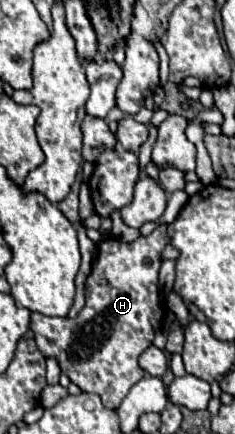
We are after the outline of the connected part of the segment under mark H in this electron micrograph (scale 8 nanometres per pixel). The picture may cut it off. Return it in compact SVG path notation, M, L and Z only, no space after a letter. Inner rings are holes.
M159 224L149 236L139 236L133 242L117 238L99 242L99 256L87 276L87 302L77 314L77 330L81 334L75 334L75 320L31 314L31 330L39 350L57 358L69 380L83 392L97 394L105 408L115 410L129 388L145 376L137 360L165 322L167 308L159 286L159 268L167 240L167 224ZM101 278L107 284L101 284Z

